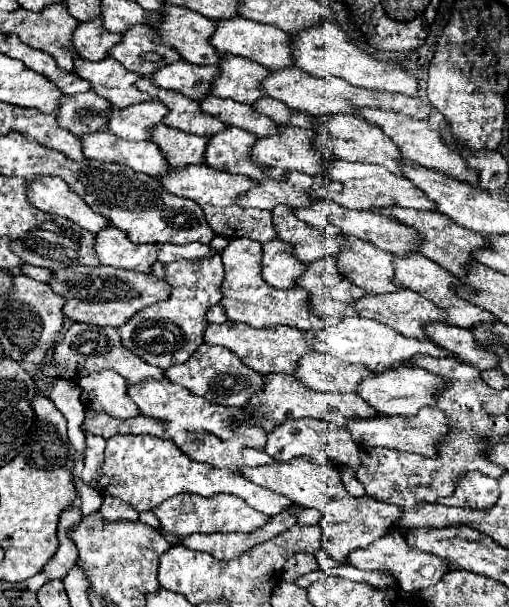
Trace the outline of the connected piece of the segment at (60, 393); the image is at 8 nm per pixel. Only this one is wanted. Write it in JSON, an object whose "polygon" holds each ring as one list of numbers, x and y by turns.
{"polygon":[[57,379,53,381,53,389,47,391,47,397,55,403,55,407,65,415,67,425,69,425,69,441,73,449,77,451,79,459,83,459,85,453,85,435,81,433,81,423,83,423,83,405,79,401,79,387,75,381,65,381]]}

